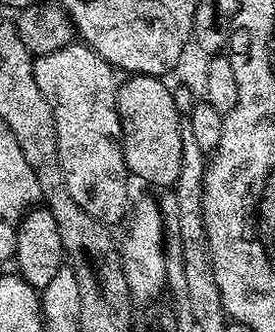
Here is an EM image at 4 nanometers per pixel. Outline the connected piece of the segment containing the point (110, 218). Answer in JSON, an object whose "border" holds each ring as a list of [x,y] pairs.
{"border":[[[75,41],[64,49],[56,49],[56,53],[37,56],[34,60],[34,76],[56,121],[60,169],[64,169],[68,193],[72,193],[76,205],[80,205],[84,213],[92,213],[96,221],[107,225],[115,225],[121,219],[123,222],[131,202],[131,180],[128,178],[122,148],[118,116],[120,79],[115,68],[91,47]]]}

